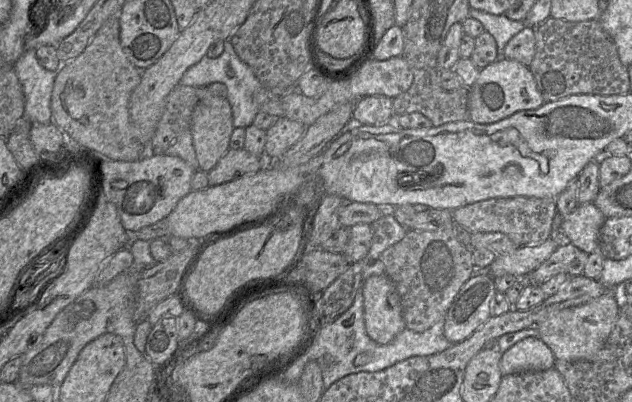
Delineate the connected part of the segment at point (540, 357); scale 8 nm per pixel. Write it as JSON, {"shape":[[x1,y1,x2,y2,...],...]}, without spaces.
{"shape":[[527,337,502,354,502,376,529,371,545,371,554,368,556,358,551,349,539,337]]}

